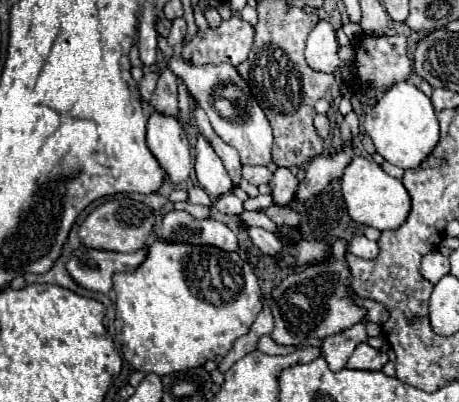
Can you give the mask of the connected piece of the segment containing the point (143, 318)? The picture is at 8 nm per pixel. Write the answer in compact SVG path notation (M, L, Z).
M156 238L136 270L116 272L112 280L116 292L116 330L120 326L122 354L134 370L144 374L154 372L166 376L224 356L234 340L244 336L262 312L260 286L250 266L236 252L224 252L214 246L194 246Z

